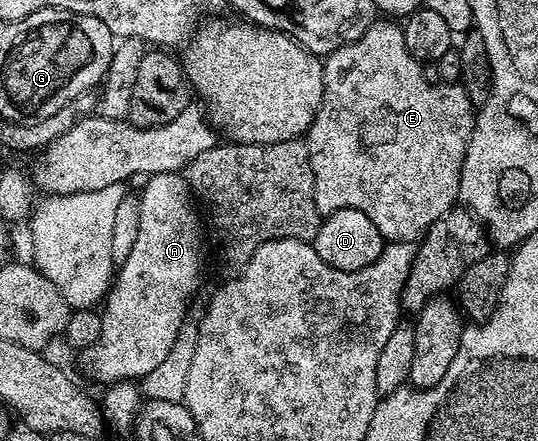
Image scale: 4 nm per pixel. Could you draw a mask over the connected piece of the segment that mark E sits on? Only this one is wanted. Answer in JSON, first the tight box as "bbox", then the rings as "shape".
{"bbox":[305,21,476,245],"shape":[[[382,21],[371,23],[369,29],[365,29],[365,33],[361,33],[361,37],[357,37],[352,43],[341,45],[323,59],[323,96],[319,101],[319,108],[315,111],[313,121],[305,132],[305,142],[309,153],[309,165],[313,173],[312,195],[315,198],[315,210],[319,212],[320,216],[331,215],[337,209],[357,209],[361,213],[365,213],[365,217],[369,217],[376,232],[382,238],[384,235],[384,240],[406,245],[406,243],[414,244],[416,241],[422,240],[424,233],[433,225],[433,221],[437,221],[437,217],[441,217],[448,209],[456,206],[459,198],[461,169],[467,156],[471,130],[475,128],[476,112],[462,86],[444,85],[439,81],[430,83],[423,76],[424,64],[415,59],[413,53],[409,53],[409,49],[405,45],[402,26],[395,21],[387,22],[391,23],[382,23]]]}

